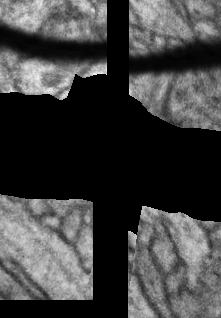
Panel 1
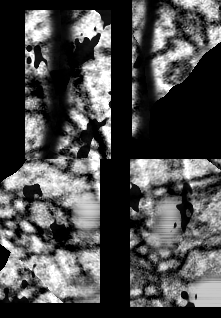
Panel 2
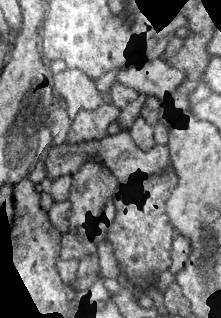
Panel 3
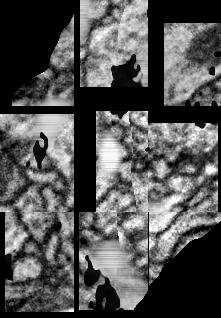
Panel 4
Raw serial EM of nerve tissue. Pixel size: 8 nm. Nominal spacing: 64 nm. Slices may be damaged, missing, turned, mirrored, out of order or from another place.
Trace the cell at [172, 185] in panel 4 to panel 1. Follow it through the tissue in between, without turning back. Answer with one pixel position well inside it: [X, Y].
[73, 220]

